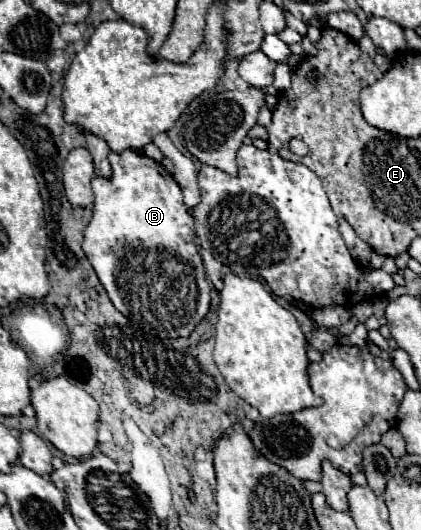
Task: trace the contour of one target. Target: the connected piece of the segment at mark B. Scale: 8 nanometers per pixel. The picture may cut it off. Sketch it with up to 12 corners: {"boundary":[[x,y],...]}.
{"boundary":[[138,151],[92,179],[84,253],[160,339],[210,307],[176,179]]}

